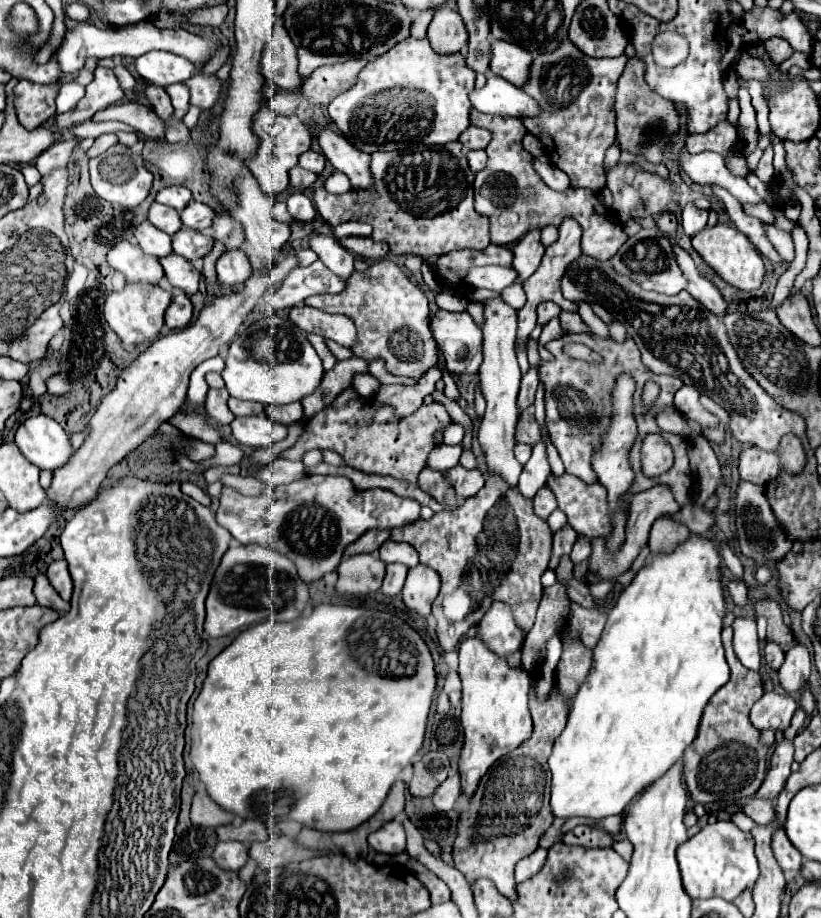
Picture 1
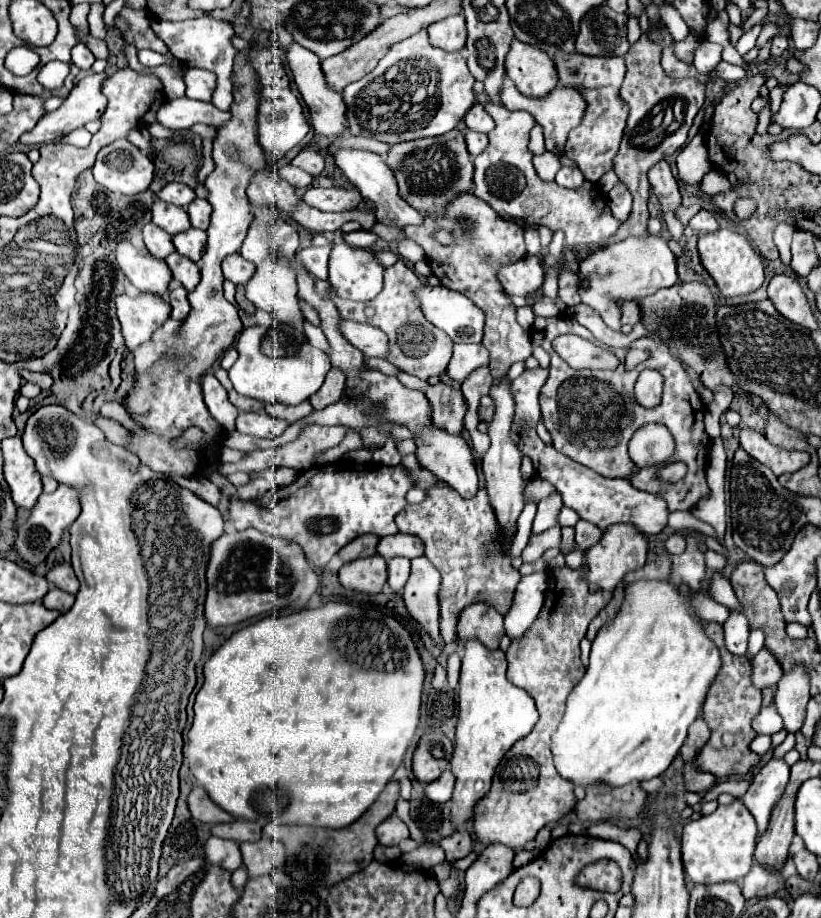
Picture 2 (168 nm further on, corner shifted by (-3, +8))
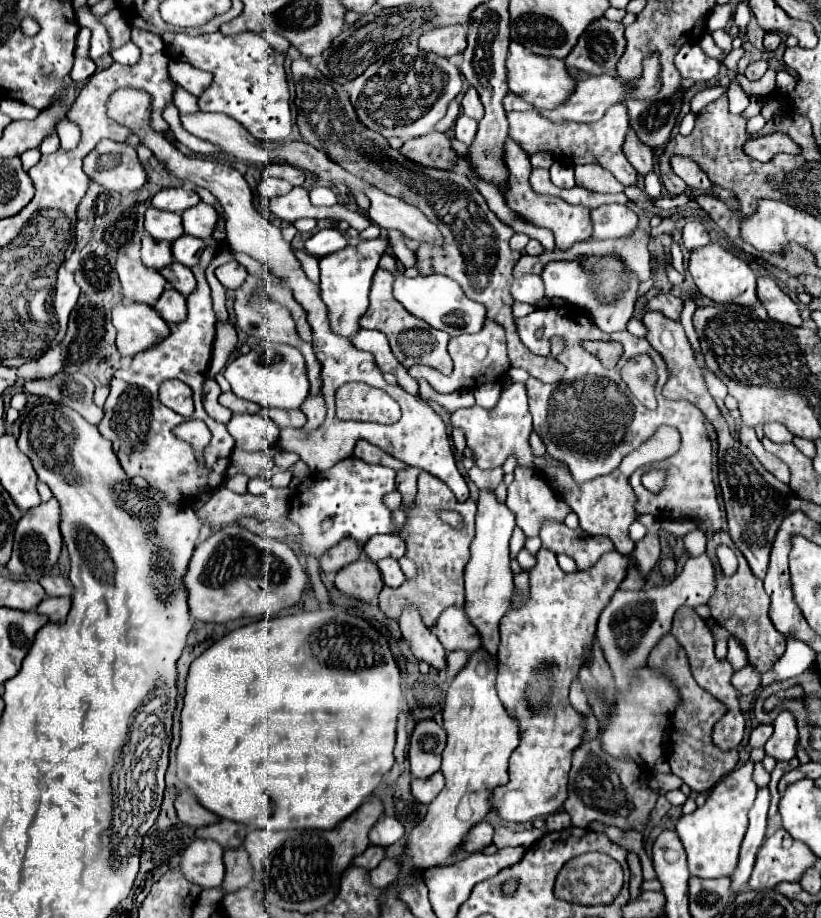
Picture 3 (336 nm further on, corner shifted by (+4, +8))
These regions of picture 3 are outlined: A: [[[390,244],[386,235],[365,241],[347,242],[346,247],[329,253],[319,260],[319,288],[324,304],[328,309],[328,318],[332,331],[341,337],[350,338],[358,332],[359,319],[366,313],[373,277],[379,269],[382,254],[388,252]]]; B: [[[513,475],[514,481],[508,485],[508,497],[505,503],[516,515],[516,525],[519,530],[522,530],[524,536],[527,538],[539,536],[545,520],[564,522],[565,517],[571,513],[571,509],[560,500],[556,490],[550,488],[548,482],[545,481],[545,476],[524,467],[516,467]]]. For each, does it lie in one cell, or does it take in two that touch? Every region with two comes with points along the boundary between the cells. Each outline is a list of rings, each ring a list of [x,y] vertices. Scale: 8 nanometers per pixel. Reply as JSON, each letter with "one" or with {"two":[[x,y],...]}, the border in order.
{"A":"one","B":"one"}

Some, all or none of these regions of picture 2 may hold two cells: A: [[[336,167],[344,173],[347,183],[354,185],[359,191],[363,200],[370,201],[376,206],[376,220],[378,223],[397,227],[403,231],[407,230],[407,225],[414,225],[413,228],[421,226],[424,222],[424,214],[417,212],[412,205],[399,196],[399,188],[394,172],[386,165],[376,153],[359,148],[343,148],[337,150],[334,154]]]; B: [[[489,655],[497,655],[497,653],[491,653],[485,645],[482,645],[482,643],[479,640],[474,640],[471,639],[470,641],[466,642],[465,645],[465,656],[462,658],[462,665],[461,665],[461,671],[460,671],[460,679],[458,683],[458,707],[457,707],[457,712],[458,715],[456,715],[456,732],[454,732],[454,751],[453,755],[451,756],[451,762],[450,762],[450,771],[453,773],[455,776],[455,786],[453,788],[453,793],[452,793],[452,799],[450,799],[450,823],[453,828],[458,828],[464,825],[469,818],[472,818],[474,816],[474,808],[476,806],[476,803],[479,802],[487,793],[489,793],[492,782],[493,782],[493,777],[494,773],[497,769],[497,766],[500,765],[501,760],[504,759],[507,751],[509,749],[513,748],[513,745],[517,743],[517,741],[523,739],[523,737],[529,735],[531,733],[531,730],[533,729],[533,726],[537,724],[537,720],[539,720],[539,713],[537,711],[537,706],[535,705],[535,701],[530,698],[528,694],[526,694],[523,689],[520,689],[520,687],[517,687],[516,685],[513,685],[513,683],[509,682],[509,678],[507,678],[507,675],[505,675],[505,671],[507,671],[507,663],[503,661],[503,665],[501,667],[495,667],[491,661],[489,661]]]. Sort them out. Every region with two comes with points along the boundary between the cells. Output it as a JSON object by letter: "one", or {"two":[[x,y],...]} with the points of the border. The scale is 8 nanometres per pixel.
{"A":"one","B":"one"}

